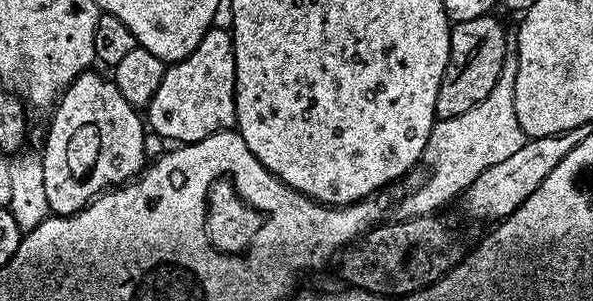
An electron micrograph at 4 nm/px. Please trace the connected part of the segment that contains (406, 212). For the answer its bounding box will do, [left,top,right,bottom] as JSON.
[394,51,527,221]

